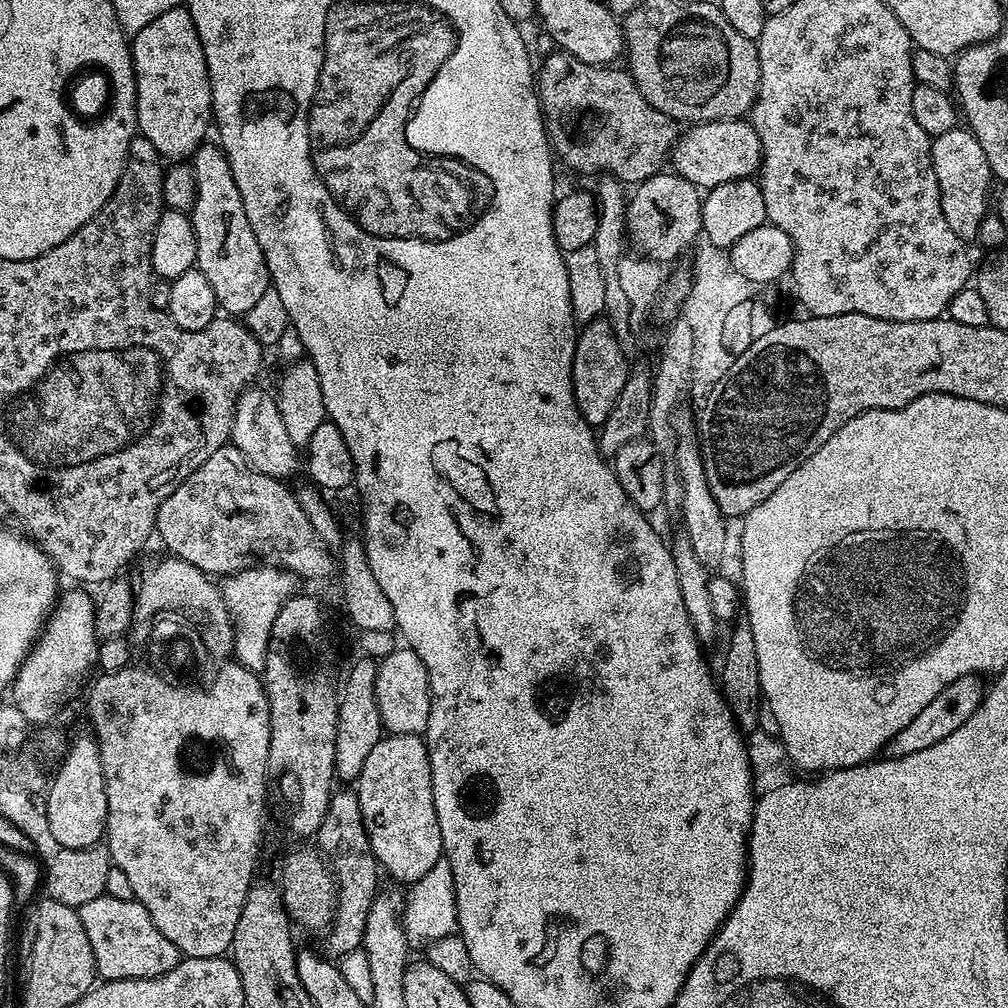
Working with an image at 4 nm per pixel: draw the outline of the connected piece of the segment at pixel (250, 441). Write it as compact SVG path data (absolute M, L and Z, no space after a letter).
M256 387L245 388L238 398L232 419L230 444L248 459L248 465L254 470L273 476L276 480L287 481L288 476L296 472L298 446L290 442L290 434L286 434L286 422L282 422L275 395L264 388Z

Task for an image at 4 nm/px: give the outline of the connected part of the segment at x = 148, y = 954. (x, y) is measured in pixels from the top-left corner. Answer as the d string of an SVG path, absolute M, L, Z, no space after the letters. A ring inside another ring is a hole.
M105 894L94 898L94 902L86 902L86 906L78 911L82 918L82 927L86 930L86 938L90 938L90 950L94 950L96 974L101 981L158 978L180 964L182 957L174 942L170 942L170 938L166 938L166 934L162 934L162 930L154 926L150 914L146 914L146 906L142 906L135 898L123 900L110 898Z

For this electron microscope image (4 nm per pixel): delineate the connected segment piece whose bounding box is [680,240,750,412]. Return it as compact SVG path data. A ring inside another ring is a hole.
M702 240L695 247L694 260L690 265L692 274L691 290L688 301L681 308L682 322L691 330L694 338L694 358L692 359L692 378L689 381L689 403L696 408L695 411L704 411L711 390L717 385L723 374L732 365L731 354L721 346L721 335L725 315L745 300L750 290L748 280L738 274L730 262L728 252L713 243Z

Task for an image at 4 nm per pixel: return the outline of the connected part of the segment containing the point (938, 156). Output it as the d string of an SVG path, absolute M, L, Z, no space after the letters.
M964 126L946 130L946 134L932 141L932 165L938 178L942 214L946 214L950 230L954 230L954 234L958 234L962 241L975 241L985 216L989 215L988 187L994 184L986 153L982 151L982 146L978 146L978 138L974 138L974 134Z

